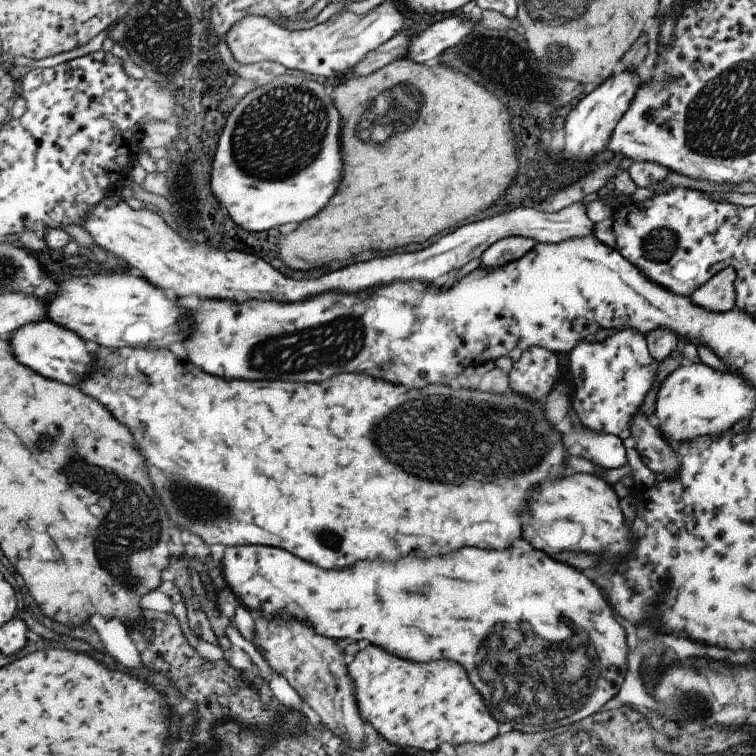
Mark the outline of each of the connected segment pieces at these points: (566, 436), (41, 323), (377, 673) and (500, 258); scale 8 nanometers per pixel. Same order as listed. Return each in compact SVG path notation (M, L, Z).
M568 407L565 415L569 417L572 426L570 432L561 432L561 441L566 451L578 444L582 448L579 454L581 459L590 460L606 471L627 462L623 439L616 435L594 432L585 427L574 408Z
M48 318L38 319L18 327L9 338L12 354L18 362L34 372L67 385L79 386L79 382L92 372L95 365L95 345L77 336L69 328L57 325Z
M368 645L355 654L352 662L348 662L347 671L354 683L361 717L390 744L433 753L444 742L454 747L464 743L482 744L498 735L499 722L486 710L482 695L470 682L466 669L456 662L440 660L415 663L387 653L382 647Z
M511 236L497 240L481 254L479 267L501 267L532 250L535 244L534 239L523 236Z

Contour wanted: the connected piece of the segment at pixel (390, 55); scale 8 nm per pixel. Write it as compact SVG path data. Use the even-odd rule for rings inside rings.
M404 32L395 34L386 43L371 50L362 60L359 60L351 69L353 77L366 76L380 70L388 63L405 56L411 37Z

